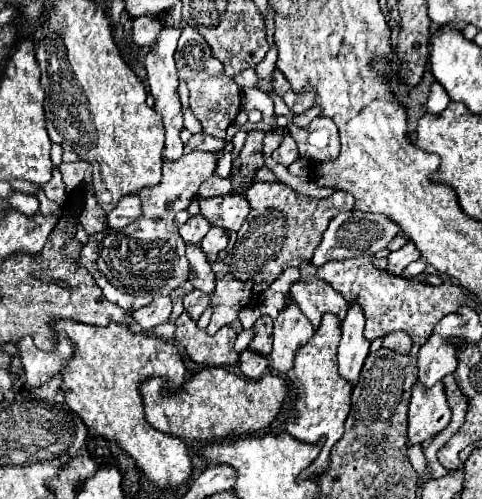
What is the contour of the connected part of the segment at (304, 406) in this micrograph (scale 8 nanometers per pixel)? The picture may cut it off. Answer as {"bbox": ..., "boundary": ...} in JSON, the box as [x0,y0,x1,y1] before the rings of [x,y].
{"bbox":[286,314,352,474],"boundary":[[[324,314],[316,334],[306,346],[302,346],[296,352],[294,366],[286,372],[288,382],[292,384],[292,388],[296,388],[294,412],[286,420],[286,430],[296,440],[322,446],[320,456],[308,466],[308,474],[322,474],[328,468],[330,450],[342,438],[344,422],[350,410],[352,386],[348,386],[348,380],[344,380],[338,372],[336,362],[338,344],[340,344],[340,320],[336,314]]]}

